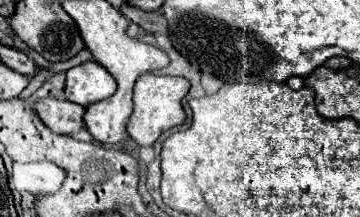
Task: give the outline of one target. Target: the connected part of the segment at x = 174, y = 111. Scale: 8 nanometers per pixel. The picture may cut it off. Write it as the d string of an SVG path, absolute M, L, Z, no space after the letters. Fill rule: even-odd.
M143 74L135 82L135 108L127 122L127 134L139 146L153 146L153 142L161 136L161 132L183 124L185 112L181 106L183 96L189 92L189 82L181 76L155 76Z

